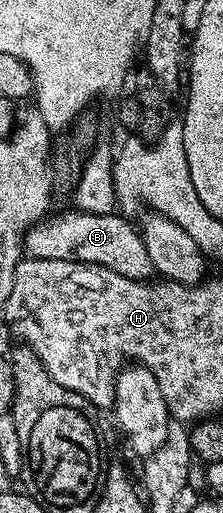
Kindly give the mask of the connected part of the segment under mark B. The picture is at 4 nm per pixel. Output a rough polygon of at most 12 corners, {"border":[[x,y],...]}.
{"border":[[69,212],[27,229],[30,257],[83,261],[145,281],[133,220]]}

